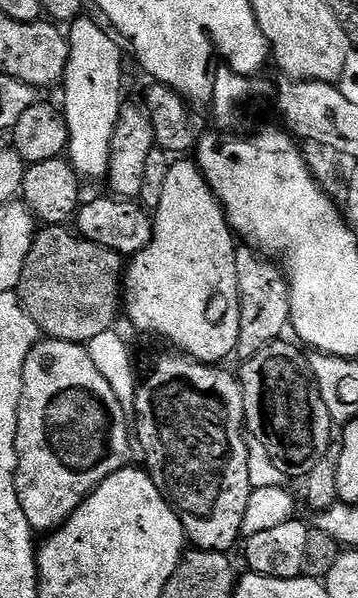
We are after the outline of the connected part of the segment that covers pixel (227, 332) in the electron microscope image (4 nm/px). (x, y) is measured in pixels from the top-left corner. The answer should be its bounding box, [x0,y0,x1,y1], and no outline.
[123,159,241,363]

